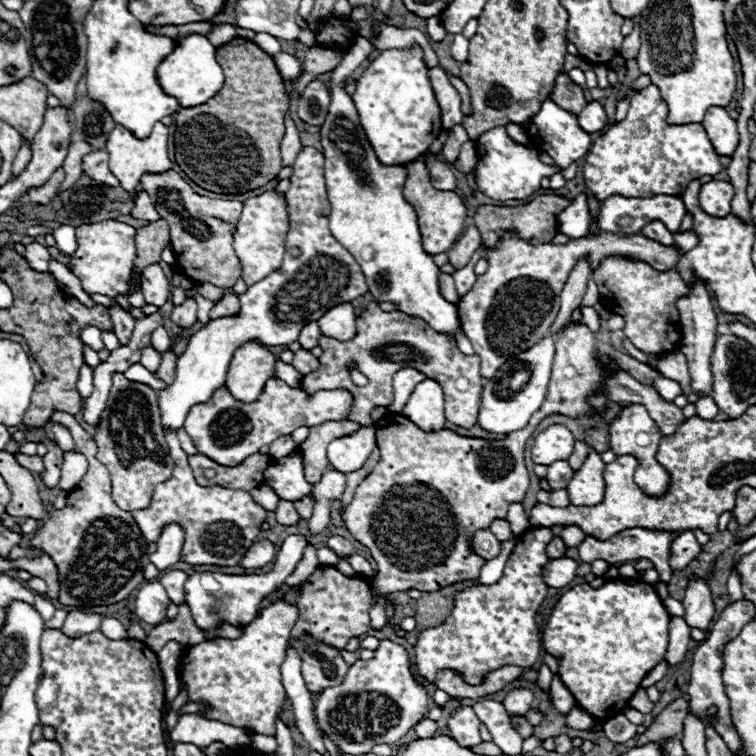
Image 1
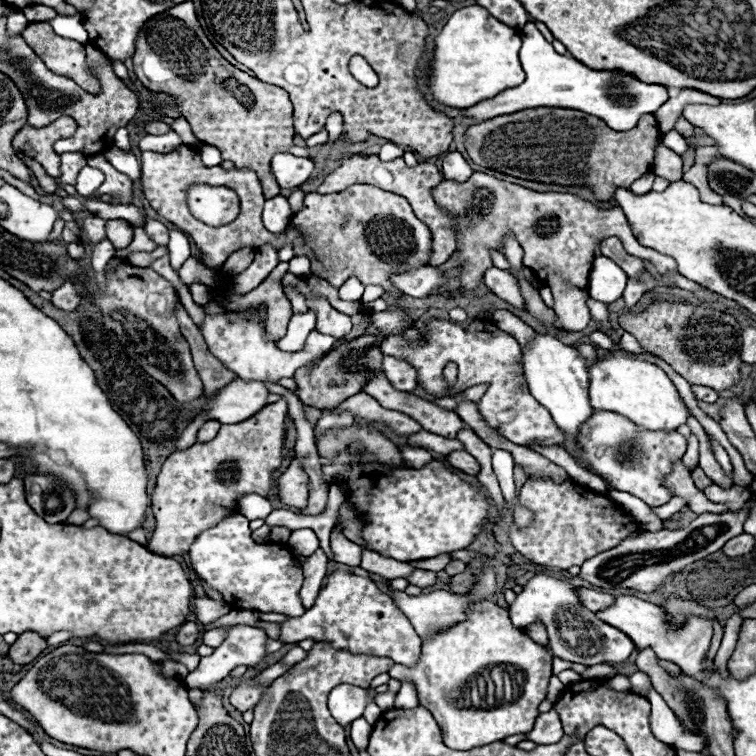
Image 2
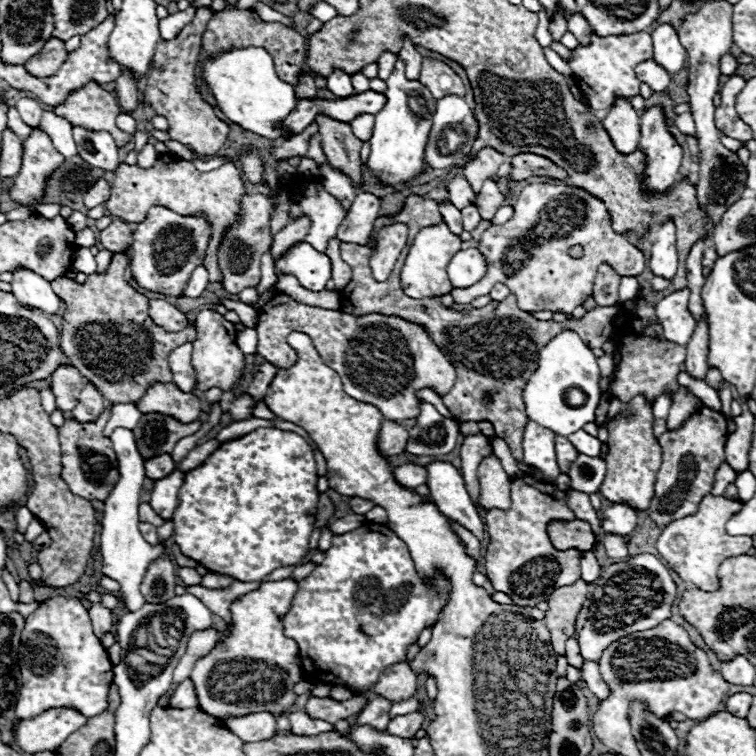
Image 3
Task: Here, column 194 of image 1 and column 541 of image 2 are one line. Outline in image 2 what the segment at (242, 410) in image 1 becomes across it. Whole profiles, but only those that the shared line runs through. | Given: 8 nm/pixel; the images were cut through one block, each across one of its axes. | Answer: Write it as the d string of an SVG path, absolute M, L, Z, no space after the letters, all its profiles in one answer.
M362 310L364 320L376 330L380 336L378 348L384 356L394 356L398 360L408 362L416 370L418 386L424 388L428 394L436 398L450 396L448 384L442 378L442 370L448 362L458 364L458 380L452 386L452 392L462 392L466 388L486 384L486 394L476 402L482 418L486 424L490 424L500 436L506 440L518 444L518 446L530 446L530 444L542 444L542 446L560 446L566 448L562 430L554 424L550 412L542 408L534 400L534 396L528 392L524 370L522 370L522 354L520 344L516 338L508 336L506 332L498 330L490 320L474 320L468 326L452 324L450 320L432 318L424 322L424 328L420 330L420 338L416 340L404 340L404 332L410 328L418 328L416 320L406 310L384 310L384 312L372 312Z

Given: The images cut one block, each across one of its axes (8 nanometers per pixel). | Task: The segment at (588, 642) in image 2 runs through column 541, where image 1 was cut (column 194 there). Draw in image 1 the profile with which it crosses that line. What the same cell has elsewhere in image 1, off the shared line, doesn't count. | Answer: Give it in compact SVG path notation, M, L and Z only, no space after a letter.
M292 534L284 540L274 568L268 574L220 574L220 572L202 572L202 574L192 574L188 576L186 584L184 584L184 596L186 596L186 604L190 606L192 618L194 622L202 628L202 630L210 630L214 626L218 626L222 620L230 622L232 626L246 626L262 608L264 598L276 590L286 576L290 576L296 568L296 564L302 560L304 548L308 546L308 538L304 534Z

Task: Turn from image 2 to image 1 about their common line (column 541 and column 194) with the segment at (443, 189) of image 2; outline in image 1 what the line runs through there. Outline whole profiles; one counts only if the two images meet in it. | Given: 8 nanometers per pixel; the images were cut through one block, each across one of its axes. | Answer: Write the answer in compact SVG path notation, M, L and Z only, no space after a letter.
M174 170L144 174L140 184L150 194L150 200L160 218L164 218L170 226L170 242L182 274L186 274L194 282L210 282L218 288L232 288L242 276L242 266L232 246L234 230L242 212L242 202L200 196Z

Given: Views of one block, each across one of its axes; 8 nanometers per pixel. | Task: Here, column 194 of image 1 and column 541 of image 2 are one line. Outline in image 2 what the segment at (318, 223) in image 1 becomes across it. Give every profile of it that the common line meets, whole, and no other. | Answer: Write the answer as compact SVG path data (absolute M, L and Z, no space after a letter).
M536 332L534 338L522 350L524 376L530 388L530 394L550 410L554 422L566 434L566 444L572 448L578 428L590 418L592 408L588 400L588 368L582 354L568 344L562 344L556 336Z

